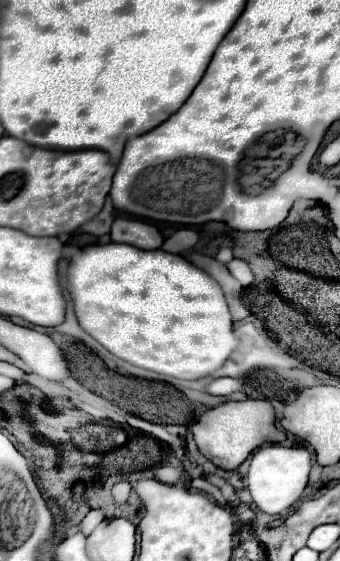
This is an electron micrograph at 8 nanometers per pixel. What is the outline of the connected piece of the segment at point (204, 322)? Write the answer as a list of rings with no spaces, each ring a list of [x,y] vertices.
[[[95,244],[69,262],[67,288],[79,326],[117,358],[145,370],[181,380],[199,380],[213,374],[235,350],[233,322],[221,286],[207,272],[165,250],[139,250],[131,244]]]

